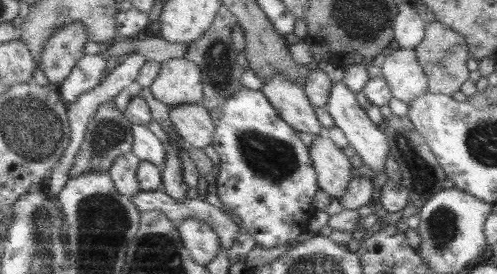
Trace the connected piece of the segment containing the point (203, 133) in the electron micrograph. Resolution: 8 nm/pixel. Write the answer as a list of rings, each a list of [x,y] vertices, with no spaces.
[[[183,103],[171,107],[170,116],[176,131],[181,135],[183,141],[188,147],[197,147],[197,149],[205,149],[213,144],[214,134],[216,133],[216,123],[212,118],[214,113],[208,110],[201,103]]]

